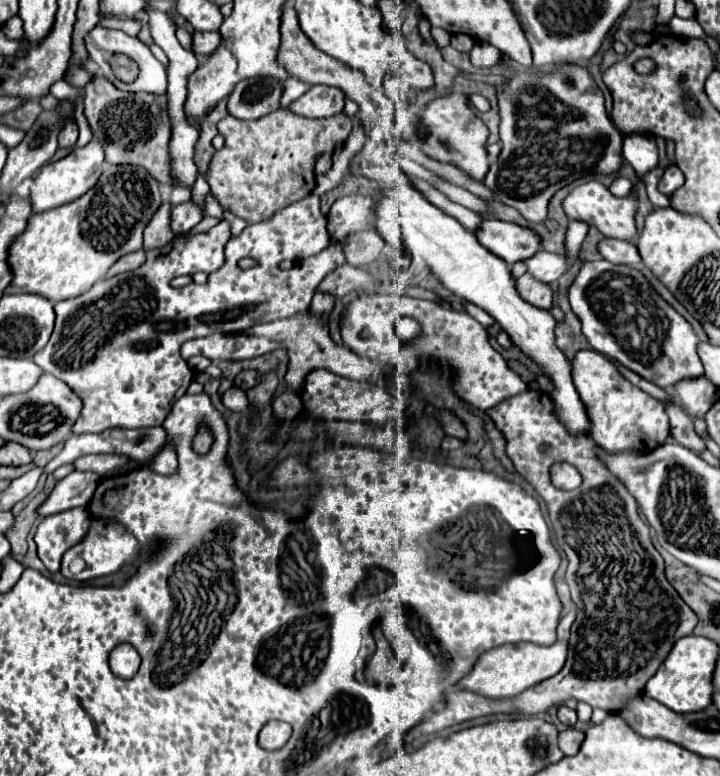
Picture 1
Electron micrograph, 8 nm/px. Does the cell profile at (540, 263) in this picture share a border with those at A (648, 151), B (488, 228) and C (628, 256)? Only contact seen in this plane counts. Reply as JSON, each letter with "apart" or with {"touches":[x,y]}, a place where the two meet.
{"A":"apart","B":{"touches":[532,255]},"C":"apart"}

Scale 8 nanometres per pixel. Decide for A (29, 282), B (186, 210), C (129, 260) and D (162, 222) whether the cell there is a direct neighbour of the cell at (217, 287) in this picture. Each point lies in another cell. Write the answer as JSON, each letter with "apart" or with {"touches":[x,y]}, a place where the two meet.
{"A":{"touches":[82,293]},"B":{"touches":[183,233]},"C":{"touches":[130,269]},"D":{"touches":[162,246]}}

